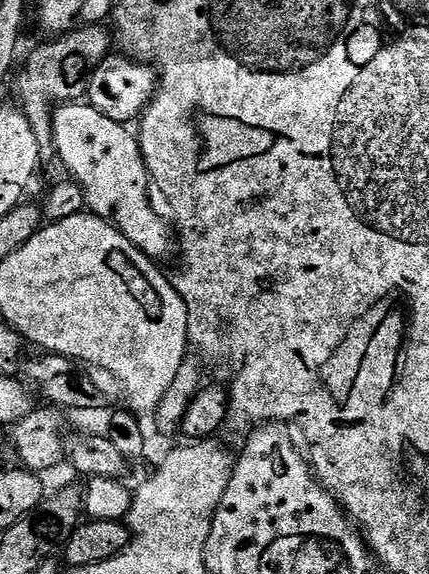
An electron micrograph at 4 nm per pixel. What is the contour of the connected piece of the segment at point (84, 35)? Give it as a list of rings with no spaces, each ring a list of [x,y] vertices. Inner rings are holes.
[[[101,25],[80,27],[35,48],[27,59],[25,75],[19,79],[21,106],[29,117],[30,128],[36,136],[39,155],[42,160],[53,159],[52,117],[56,106],[78,100],[85,91],[84,83],[88,72],[110,54],[113,39],[110,32]],[[111,46],[111,48],[109,48]]]

